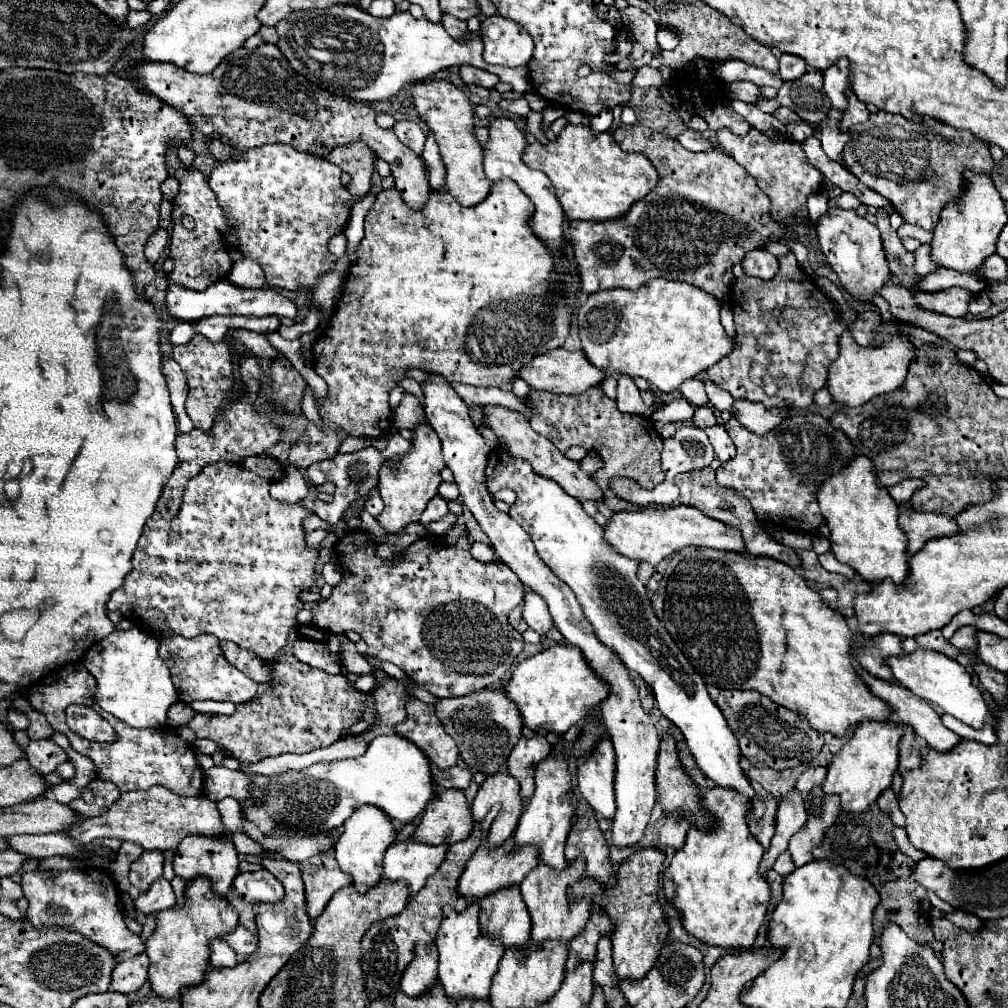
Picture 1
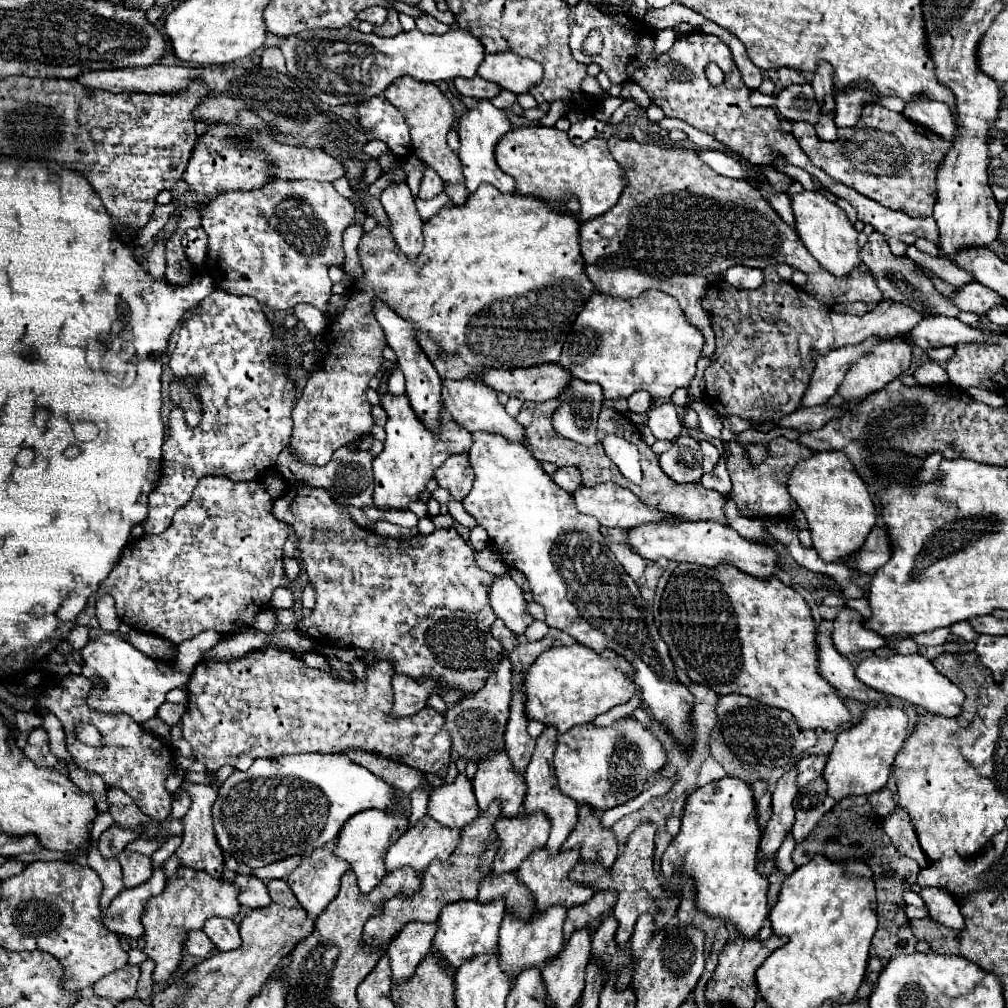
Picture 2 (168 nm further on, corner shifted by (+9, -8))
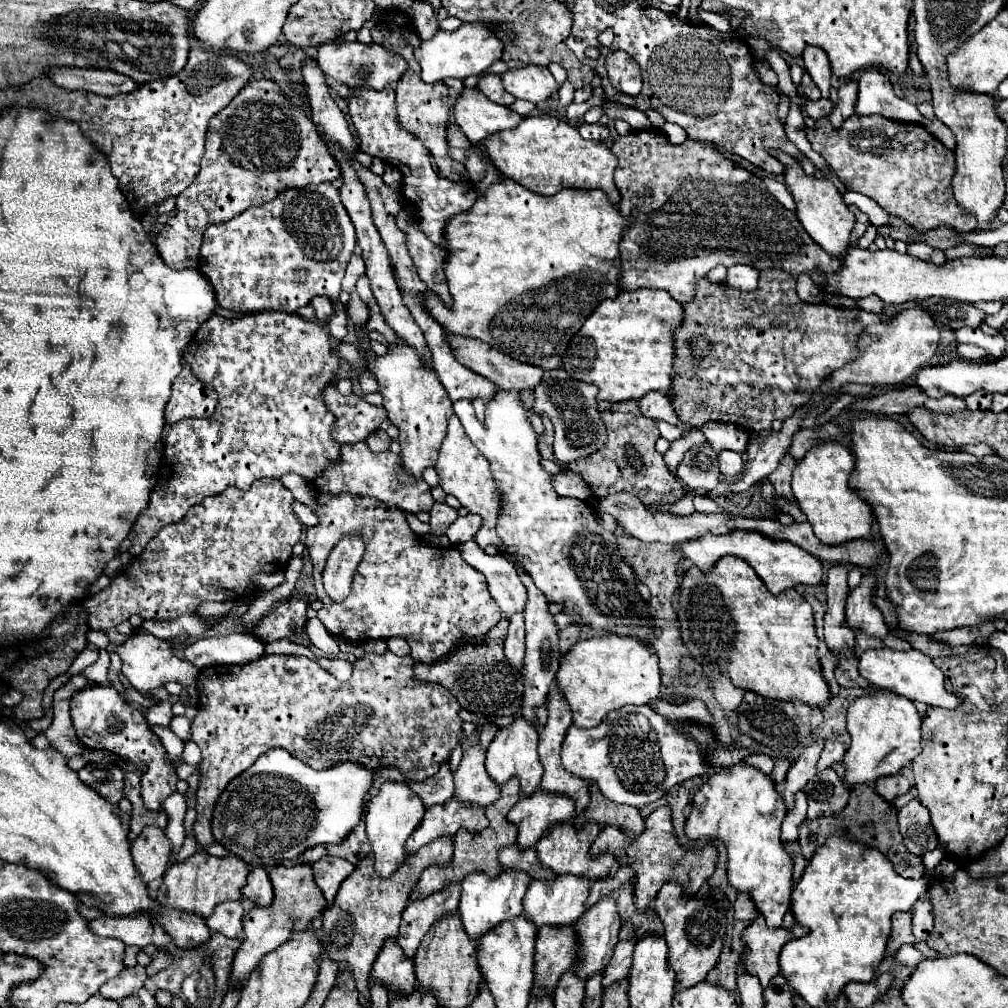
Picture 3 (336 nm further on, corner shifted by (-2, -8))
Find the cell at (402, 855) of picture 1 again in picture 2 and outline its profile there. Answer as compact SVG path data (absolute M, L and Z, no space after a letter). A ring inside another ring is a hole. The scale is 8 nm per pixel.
M426 815L388 849L386 869L394 871L410 865L418 873L424 873L432 859L448 859L454 847L458 847L458 839L460 829L442 827Z

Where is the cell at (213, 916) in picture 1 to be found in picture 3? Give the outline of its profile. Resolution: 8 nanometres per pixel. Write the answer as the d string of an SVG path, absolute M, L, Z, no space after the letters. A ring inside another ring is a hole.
M195 853L185 863L175 863L167 869L163 883L157 889L157 903L179 911L191 911L207 919L219 903L243 899L241 887L245 885L247 873L249 867L245 867L245 863L241 863L241 859L237 859L235 855L213 857L209 853Z

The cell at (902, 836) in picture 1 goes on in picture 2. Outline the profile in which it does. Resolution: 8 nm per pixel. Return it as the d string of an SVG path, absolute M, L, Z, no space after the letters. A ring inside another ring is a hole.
M896 807L896 809L884 819L882 829L884 829L886 835L892 839L894 847L898 847L900 853L912 857L922 869L930 865L930 861L926 859L926 853L922 851L922 847L920 847L920 843L918 843L918 837L916 837L912 819L910 819L910 815L908 815L902 807Z

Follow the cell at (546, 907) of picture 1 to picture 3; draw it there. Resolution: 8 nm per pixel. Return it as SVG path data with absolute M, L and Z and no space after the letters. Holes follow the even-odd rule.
M563 823L561 827L555 827L553 831L549 831L549 835L543 835L537 845L537 859L543 867L551 869L555 875L575 875L575 877L583 877L583 879L591 879L591 881L599 881L605 879L611 873L611 867L615 863L613 855L599 855L599 857L589 857L589 847L595 841L595 837L599 835L599 825L597 823L587 823L585 829L577 831L573 829L571 823Z

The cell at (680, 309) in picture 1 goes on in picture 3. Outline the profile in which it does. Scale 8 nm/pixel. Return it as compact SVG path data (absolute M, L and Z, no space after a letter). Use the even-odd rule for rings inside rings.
M619 291L615 299L605 299L571 339L563 355L563 369L577 371L577 379L599 387L599 399L613 403L641 399L649 391L667 393L673 387L673 335L683 321L683 305L667 291Z

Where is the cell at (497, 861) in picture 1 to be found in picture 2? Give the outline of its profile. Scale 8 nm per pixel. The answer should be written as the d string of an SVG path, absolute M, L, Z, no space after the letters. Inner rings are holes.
M546 815L500 817L494 827L502 843L494 859L494 873L502 875L516 871L534 849L546 845L550 819L546 819Z

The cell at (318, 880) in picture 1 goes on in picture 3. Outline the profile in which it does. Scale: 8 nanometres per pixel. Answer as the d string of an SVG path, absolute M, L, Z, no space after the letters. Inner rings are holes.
M325 855L323 859L319 859L317 863L311 865L313 869L313 879L315 885L321 889L321 893L327 899L327 905L333 903L339 885L353 873L353 865L341 857L333 857L333 855Z

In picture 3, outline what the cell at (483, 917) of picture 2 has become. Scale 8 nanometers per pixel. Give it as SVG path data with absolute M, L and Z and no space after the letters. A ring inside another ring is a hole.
M521 871L501 873L499 879L489 879L487 875L469 875L461 881L461 899L459 899L459 915L465 933L469 939L479 941L487 931L499 927L503 921L509 921L517 915L521 915L521 903L523 895L529 887L531 879L527 875L521 875Z

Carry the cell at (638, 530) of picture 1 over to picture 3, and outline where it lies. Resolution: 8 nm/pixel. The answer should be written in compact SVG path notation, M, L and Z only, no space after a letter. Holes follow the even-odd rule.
M729 531L725 535L707 533L699 539L691 539L691 541L681 543L677 549L681 551L681 555L687 561L697 565L701 571L709 571L709 567L713 569L717 559L721 559L725 555L741 557L743 561L747 561L755 569L755 573L763 579L763 583L767 585L767 589L771 593L781 593L789 587L795 587L797 583L817 585L823 581L823 567L821 567L821 561L817 557L809 555L807 551L803 551L801 547L797 547L789 541L769 539L759 531Z

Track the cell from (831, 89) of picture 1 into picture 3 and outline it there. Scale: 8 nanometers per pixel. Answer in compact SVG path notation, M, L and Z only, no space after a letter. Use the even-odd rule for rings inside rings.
M807 47L803 53L805 69L813 77L813 83L821 89L823 97L829 97L831 89L831 61L821 47Z

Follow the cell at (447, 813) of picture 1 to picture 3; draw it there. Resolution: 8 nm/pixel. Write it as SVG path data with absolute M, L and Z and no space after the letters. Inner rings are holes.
M473 745L465 749L463 761L455 771L455 793L453 797L463 805L489 807L499 797L499 787L489 781L485 771L485 749Z

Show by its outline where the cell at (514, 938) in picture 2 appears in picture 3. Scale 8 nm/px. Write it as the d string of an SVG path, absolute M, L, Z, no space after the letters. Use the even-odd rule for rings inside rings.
M561 875L561 879L555 879L553 883L531 883L525 893L525 899L523 899L523 915L535 925L535 929L541 929L545 925L571 927L585 913L587 895L589 895L589 879L573 879L573 875Z

